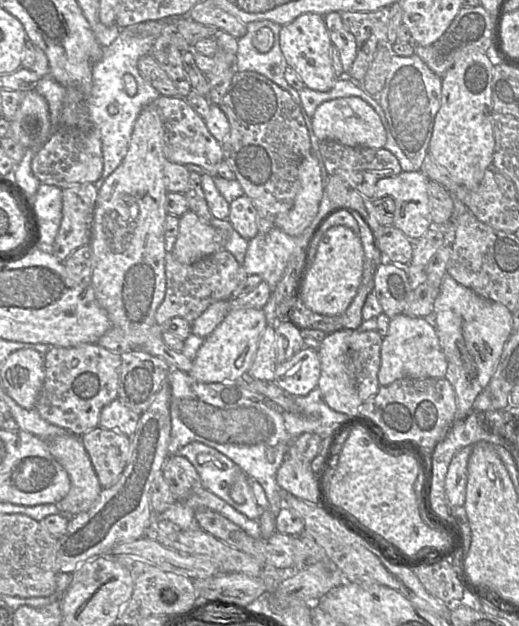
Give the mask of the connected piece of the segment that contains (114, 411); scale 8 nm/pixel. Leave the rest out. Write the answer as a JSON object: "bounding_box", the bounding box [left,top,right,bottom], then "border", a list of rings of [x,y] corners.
{"bounding_box":[98,398,140,437],"border":[[[117,398],[101,410],[98,426],[130,437],[137,428],[140,415]]]}

